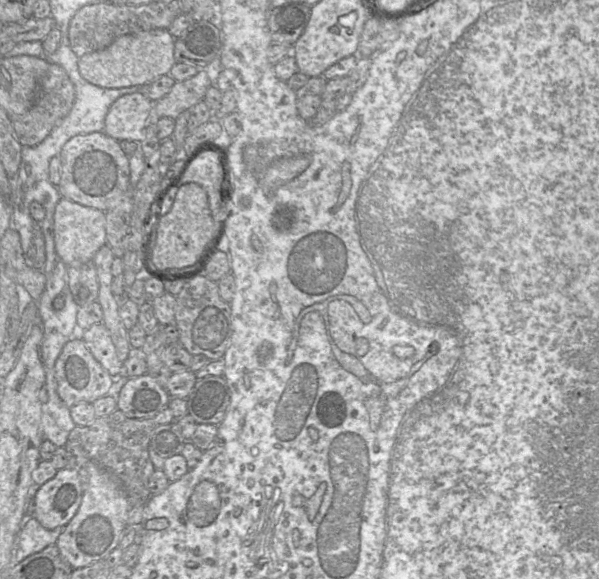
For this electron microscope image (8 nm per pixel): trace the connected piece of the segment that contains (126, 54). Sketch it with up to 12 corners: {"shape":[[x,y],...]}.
{"shape":[[167,29],[122,35],[80,57],[79,72],[102,88],[144,86],[169,74]]}

